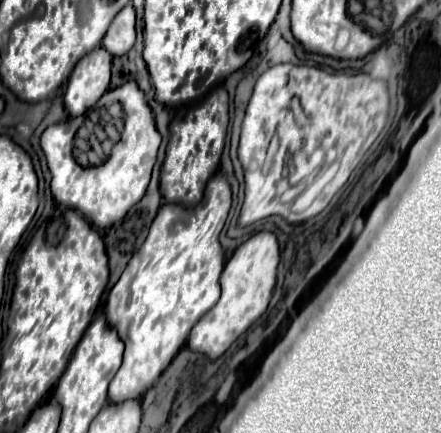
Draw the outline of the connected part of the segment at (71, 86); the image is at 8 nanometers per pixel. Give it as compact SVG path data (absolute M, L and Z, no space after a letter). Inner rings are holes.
M99 47L77 63L65 89L65 107L71 117L83 115L101 99L105 91L109 91L111 61L113 57Z

